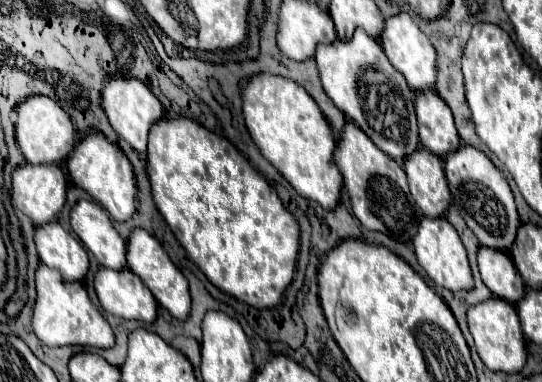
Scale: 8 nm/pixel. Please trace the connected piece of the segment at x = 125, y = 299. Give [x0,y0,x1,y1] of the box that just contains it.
[94,268,156,322]

